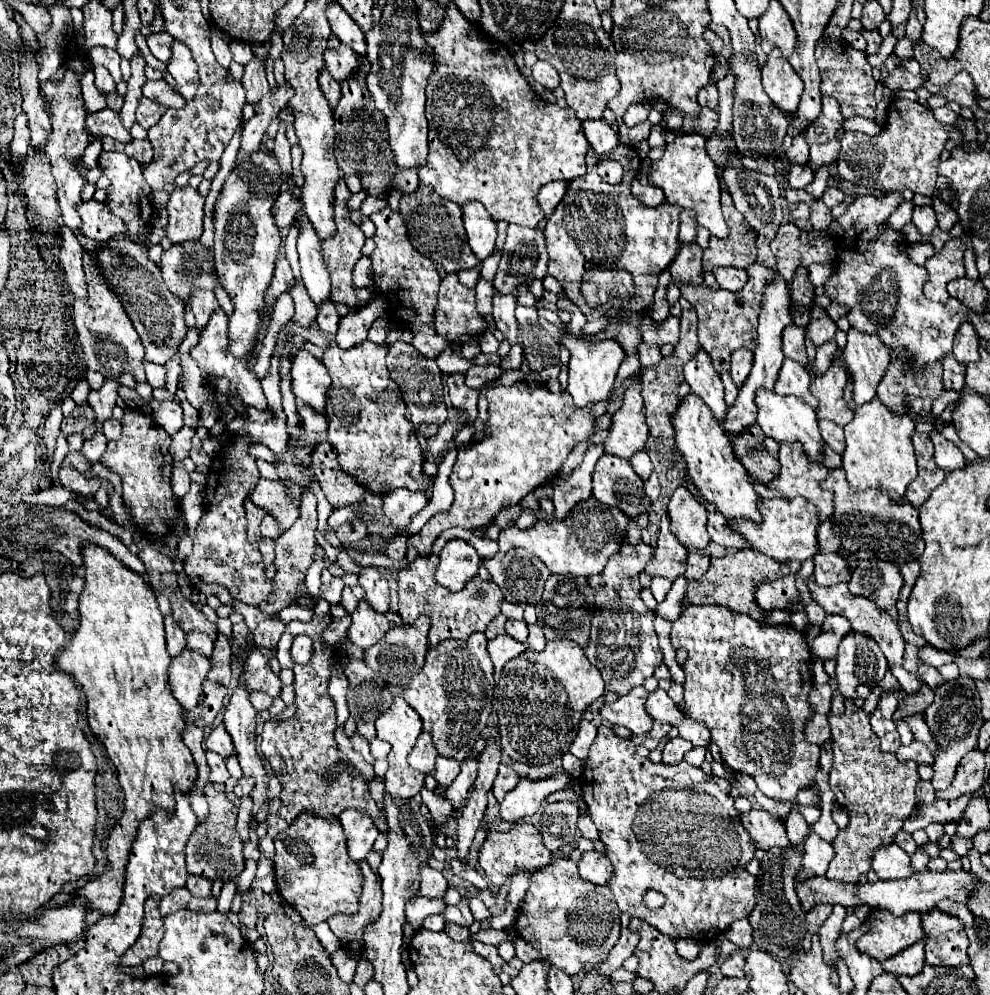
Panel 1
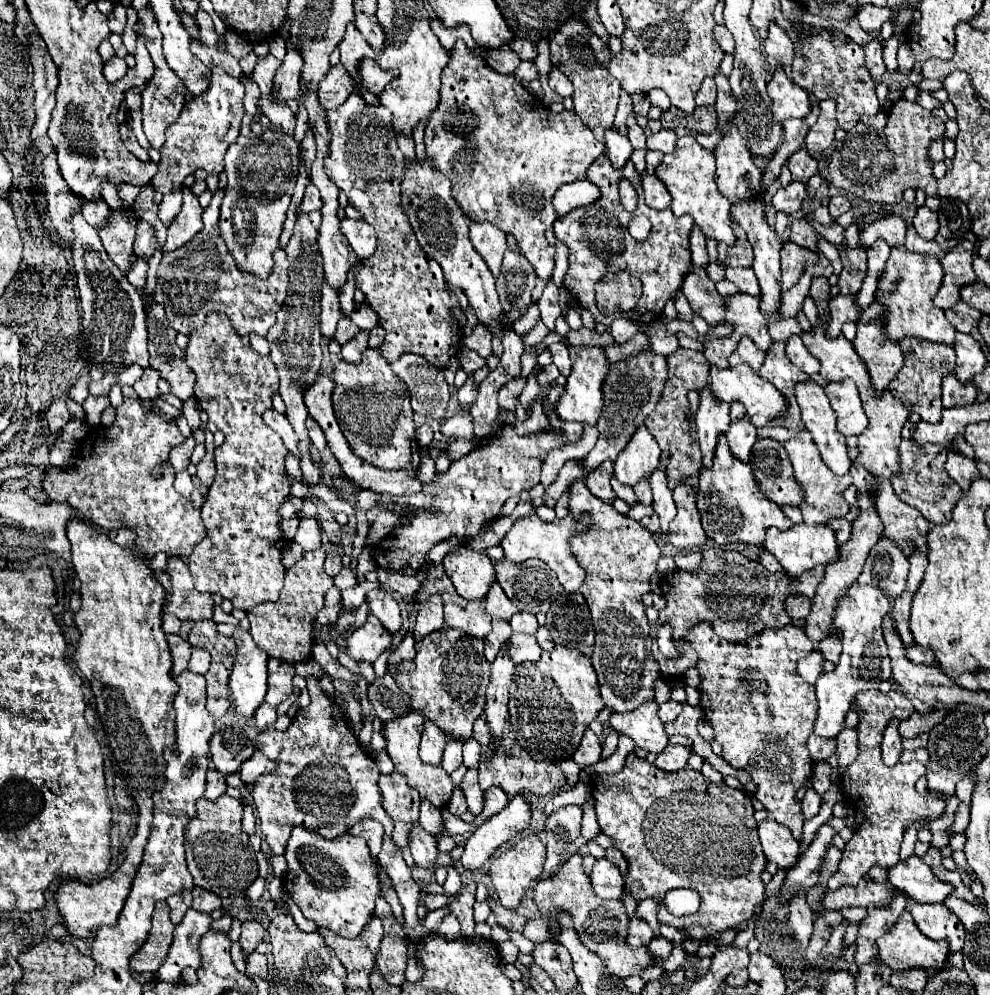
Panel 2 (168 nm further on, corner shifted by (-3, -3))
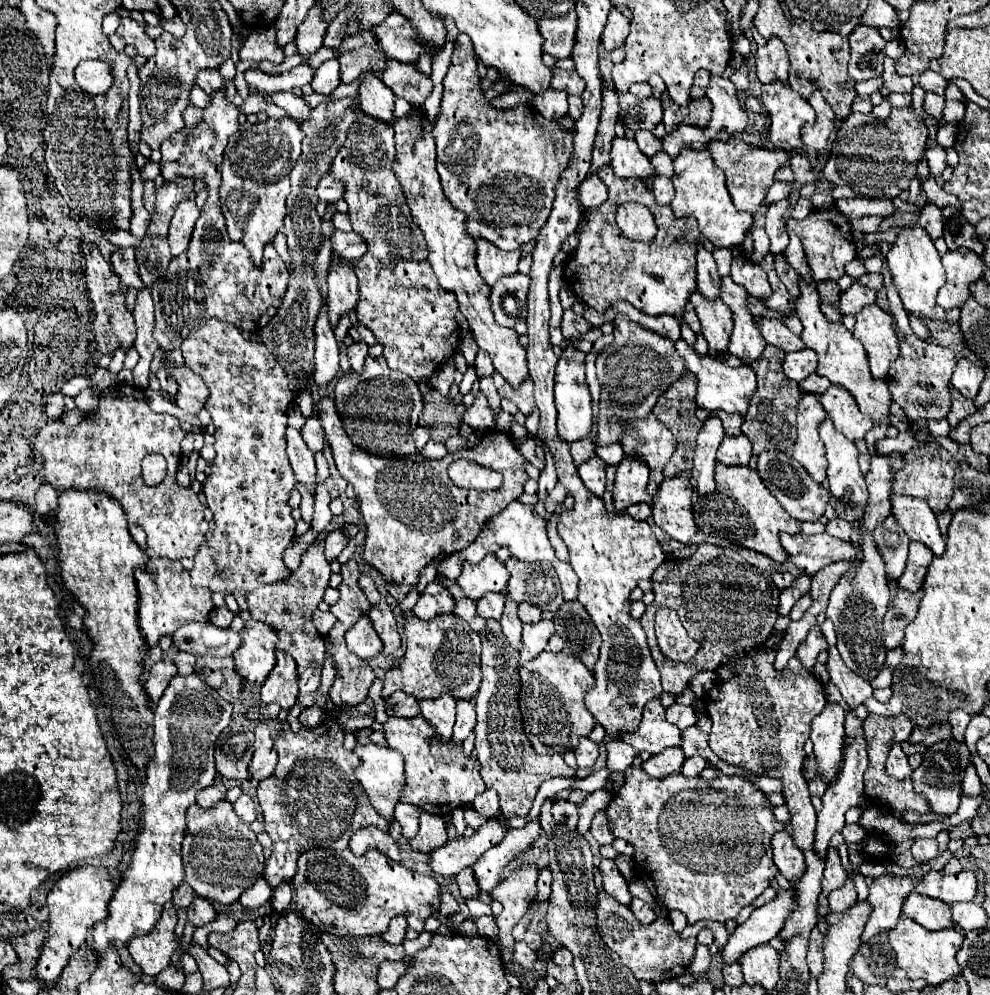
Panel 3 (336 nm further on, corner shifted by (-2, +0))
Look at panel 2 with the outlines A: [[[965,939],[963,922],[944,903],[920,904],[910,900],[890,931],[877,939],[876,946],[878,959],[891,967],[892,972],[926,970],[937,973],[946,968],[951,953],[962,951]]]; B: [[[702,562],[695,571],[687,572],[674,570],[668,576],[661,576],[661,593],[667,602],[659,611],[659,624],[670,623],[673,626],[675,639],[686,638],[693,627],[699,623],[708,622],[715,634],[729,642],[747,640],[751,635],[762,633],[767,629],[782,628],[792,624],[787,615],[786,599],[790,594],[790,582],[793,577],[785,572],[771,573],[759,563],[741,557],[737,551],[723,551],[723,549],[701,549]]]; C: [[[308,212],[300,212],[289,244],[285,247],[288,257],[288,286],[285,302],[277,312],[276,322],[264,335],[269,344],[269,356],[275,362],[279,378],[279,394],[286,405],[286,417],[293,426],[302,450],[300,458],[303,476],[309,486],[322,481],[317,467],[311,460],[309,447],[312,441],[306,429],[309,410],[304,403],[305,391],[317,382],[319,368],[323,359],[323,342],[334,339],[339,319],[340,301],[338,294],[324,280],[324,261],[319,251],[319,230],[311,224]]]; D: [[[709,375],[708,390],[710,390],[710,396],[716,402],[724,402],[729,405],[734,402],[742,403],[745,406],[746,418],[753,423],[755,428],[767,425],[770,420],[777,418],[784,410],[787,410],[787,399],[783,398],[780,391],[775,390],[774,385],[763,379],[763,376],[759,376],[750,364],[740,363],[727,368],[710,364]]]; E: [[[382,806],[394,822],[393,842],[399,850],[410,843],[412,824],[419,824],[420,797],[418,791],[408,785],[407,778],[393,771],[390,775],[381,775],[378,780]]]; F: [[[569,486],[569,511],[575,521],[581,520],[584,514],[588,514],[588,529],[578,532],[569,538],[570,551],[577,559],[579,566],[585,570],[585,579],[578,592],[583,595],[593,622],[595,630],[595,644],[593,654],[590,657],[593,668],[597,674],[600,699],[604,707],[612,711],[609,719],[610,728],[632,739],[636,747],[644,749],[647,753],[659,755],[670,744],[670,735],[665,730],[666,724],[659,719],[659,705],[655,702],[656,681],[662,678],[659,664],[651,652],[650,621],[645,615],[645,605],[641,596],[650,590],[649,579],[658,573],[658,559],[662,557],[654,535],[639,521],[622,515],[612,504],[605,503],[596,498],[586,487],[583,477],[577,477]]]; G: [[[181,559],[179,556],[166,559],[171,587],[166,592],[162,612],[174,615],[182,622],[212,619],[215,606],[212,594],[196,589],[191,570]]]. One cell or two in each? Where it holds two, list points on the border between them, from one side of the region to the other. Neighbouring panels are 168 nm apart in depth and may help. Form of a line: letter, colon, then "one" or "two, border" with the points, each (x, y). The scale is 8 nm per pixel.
A: two, border (906, 910), (926, 936), (944, 939), (951, 952)
B: one
C: two, border (325, 281), (321, 287), (319, 311), (319, 334), (323, 341)
D: one
E: one
F: two, border (653, 700), (649, 699), (627, 712), (612, 713)
G: one

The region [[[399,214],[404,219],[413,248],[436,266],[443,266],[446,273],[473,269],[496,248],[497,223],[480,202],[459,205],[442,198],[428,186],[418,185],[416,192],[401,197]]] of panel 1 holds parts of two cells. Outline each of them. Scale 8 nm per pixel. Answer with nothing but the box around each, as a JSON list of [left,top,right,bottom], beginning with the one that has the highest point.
[[399,185,479,273],[461,201,497,262]]

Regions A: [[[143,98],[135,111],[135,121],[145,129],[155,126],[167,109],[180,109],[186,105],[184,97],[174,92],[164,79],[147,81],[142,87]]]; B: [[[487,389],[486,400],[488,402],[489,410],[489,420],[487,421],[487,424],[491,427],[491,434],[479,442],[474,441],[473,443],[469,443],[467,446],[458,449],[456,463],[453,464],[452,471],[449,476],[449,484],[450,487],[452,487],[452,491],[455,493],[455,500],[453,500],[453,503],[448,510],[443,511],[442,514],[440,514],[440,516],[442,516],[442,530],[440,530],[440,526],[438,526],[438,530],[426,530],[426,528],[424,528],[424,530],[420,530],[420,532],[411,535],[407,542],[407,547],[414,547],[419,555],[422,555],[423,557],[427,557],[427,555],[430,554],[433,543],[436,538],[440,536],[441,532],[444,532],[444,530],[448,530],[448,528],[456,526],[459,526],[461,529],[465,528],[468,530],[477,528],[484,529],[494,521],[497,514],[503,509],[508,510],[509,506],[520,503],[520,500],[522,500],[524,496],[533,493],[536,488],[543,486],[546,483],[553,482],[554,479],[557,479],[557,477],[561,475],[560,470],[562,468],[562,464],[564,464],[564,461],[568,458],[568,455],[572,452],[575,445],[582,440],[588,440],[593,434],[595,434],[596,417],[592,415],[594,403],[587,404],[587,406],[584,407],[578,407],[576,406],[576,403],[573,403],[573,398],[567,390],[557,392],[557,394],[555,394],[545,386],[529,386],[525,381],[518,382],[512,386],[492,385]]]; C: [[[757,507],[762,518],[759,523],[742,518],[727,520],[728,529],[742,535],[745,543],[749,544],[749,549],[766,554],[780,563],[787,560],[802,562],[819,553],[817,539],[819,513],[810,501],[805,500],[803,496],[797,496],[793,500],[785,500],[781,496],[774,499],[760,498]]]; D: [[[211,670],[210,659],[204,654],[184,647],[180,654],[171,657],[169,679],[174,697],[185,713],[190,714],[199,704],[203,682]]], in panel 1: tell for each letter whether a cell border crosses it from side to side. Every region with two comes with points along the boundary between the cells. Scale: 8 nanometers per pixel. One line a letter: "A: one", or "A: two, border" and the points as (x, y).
A: two, border (143, 97), (152, 99), (167, 108)
B: one
C: one
D: one

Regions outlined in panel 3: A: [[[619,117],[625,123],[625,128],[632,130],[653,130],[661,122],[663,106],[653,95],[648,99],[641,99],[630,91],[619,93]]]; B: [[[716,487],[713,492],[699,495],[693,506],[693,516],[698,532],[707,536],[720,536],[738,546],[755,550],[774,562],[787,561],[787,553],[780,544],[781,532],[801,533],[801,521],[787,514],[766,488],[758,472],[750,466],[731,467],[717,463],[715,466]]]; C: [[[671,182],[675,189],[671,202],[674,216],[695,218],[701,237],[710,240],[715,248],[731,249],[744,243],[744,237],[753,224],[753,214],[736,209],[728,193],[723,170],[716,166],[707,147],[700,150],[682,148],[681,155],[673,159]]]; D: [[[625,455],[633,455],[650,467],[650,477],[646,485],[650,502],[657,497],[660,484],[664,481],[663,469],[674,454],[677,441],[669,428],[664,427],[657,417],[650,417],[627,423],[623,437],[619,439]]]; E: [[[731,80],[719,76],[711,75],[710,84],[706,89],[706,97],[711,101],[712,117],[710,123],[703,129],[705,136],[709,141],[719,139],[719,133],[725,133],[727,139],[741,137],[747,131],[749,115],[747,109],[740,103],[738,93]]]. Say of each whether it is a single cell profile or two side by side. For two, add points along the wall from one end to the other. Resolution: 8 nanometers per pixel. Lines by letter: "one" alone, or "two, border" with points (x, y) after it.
A: one
B: one
C: one
D: one
E: one

